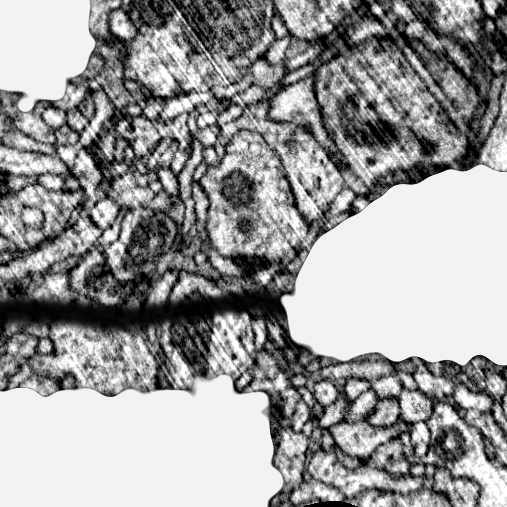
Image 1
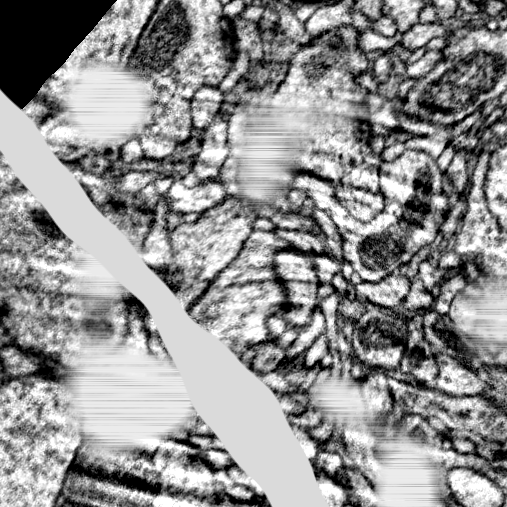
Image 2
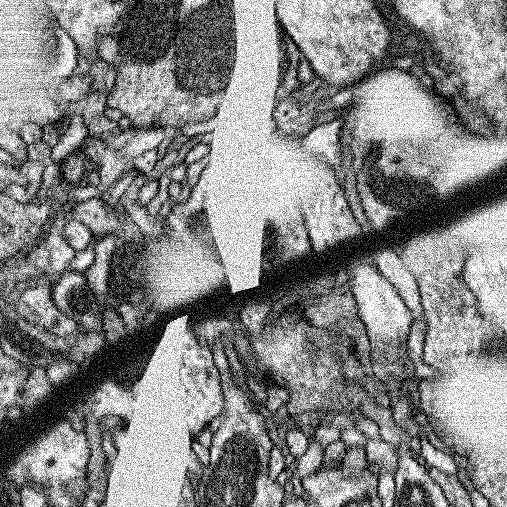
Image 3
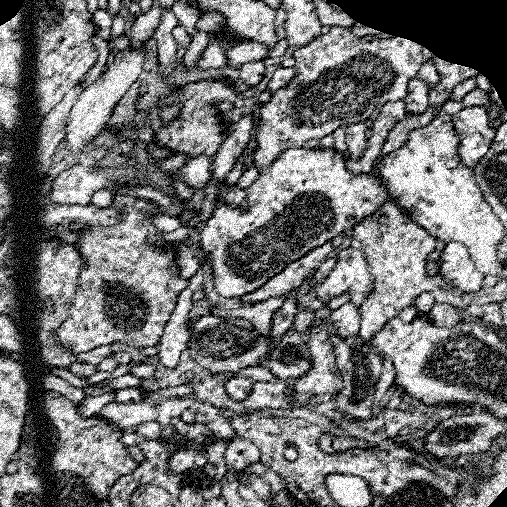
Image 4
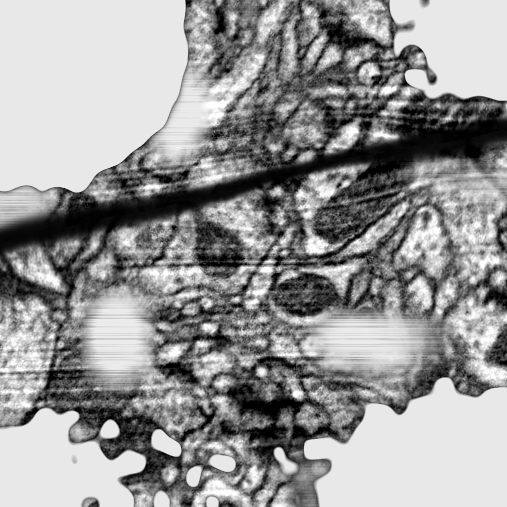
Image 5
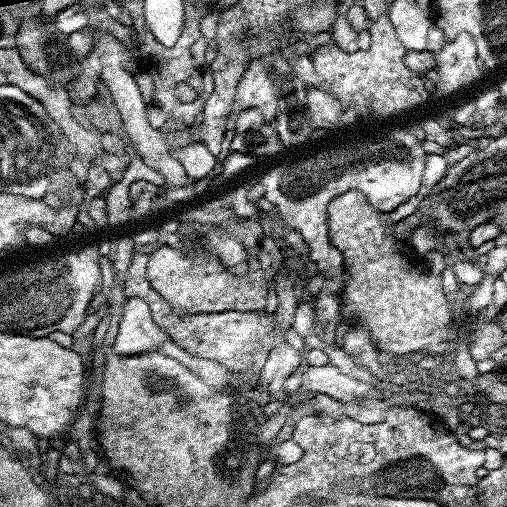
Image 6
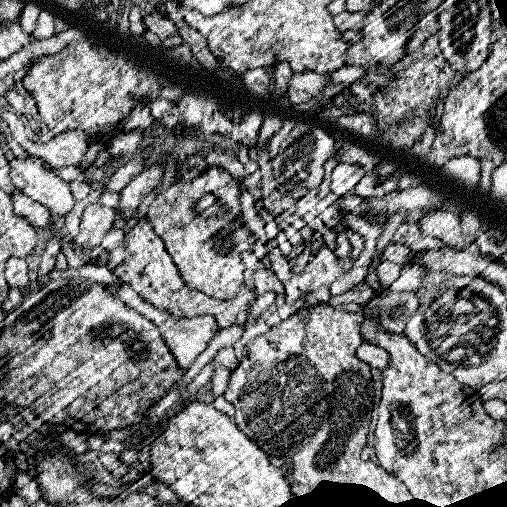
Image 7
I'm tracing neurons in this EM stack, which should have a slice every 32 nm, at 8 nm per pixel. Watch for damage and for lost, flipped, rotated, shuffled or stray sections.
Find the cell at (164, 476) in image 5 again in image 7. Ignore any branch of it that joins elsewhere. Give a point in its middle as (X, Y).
(378, 358)

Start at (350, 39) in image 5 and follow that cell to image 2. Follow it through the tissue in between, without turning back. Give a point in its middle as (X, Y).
(400, 6)

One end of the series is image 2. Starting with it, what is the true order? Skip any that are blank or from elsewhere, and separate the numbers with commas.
2, 6, 7, 1, 3, 4, 5

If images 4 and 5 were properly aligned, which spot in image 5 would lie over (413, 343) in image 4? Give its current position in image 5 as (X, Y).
(486, 326)

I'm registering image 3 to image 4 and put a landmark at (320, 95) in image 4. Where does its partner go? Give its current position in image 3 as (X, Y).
(242, 472)

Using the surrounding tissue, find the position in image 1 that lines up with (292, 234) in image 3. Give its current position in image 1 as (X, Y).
(274, 188)

